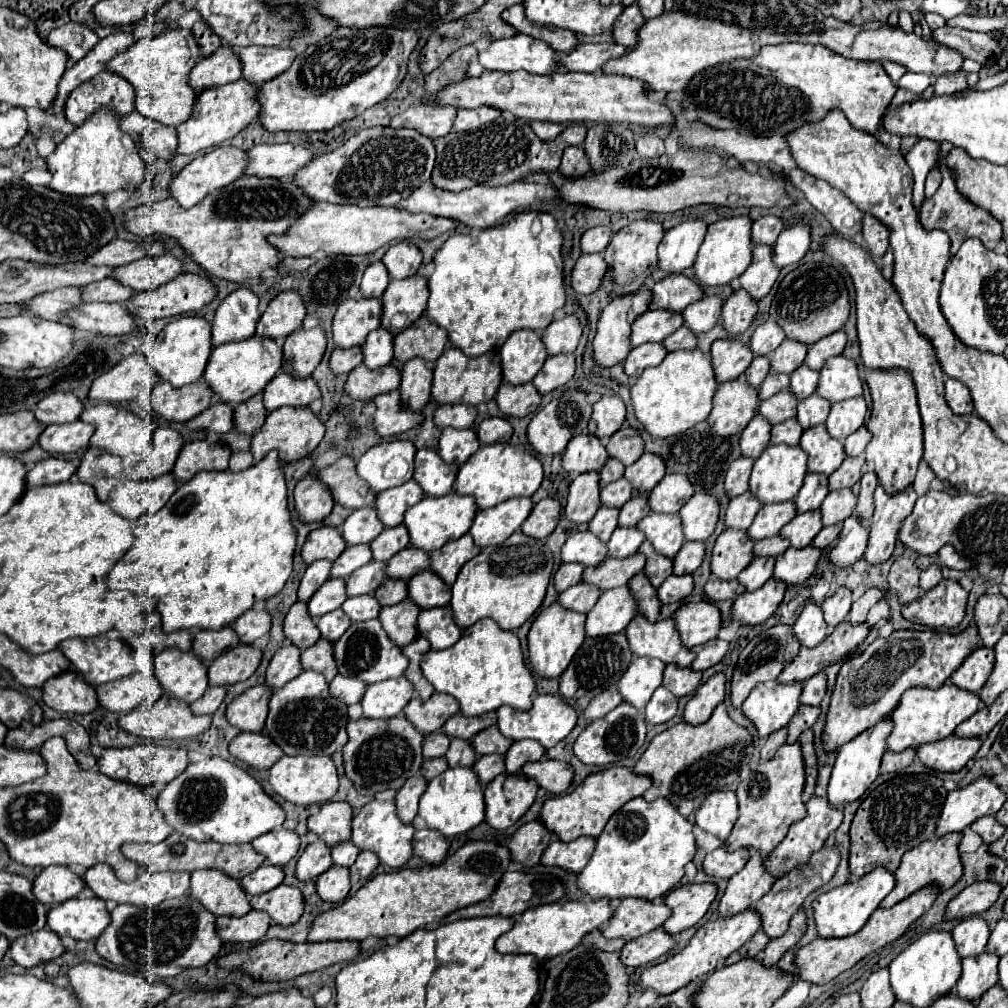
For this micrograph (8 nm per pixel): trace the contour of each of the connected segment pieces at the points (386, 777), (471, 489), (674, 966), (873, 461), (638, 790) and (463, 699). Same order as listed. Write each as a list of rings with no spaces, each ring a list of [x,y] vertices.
[[[403,714],[391,720],[359,718],[347,724],[347,734],[349,742],[343,746],[343,762],[345,774],[355,786],[369,788],[373,792],[389,788],[399,790],[405,780],[415,776],[421,768],[423,734],[419,734]]]
[[[489,444],[481,446],[465,464],[459,466],[455,476],[455,494],[473,496],[479,510],[497,506],[509,498],[533,496],[543,480],[541,462],[531,452],[521,452],[513,444]]]
[[[747,908],[735,916],[713,918],[695,932],[695,936],[689,940],[689,944],[677,956],[671,956],[665,962],[659,962],[657,966],[647,968],[641,974],[641,984],[645,988],[655,988],[659,994],[671,994],[671,992],[687,986],[689,982],[697,980],[699,976],[713,972],[721,958],[727,958],[737,948],[741,948],[759,928],[761,928],[761,914],[753,908]]]
[[[903,368],[865,370],[865,382],[873,398],[873,410],[867,422],[867,428],[873,434],[865,450],[867,462],[875,470],[883,488],[887,488],[887,492],[891,494],[913,484],[917,464],[923,456],[923,432],[921,432],[921,416],[917,408],[917,390],[911,372]]]
[[[611,766],[597,774],[589,774],[573,792],[563,794],[559,798],[557,796],[549,798],[543,804],[539,818],[549,830],[553,830],[565,842],[571,842],[579,836],[599,836],[599,832],[603,832],[603,824],[607,824],[613,812],[617,812],[631,798],[643,796],[643,792],[649,786],[651,786],[649,776],[635,774],[631,768],[625,766]]]
[[[487,618],[465,628],[455,646],[423,654],[421,672],[433,684],[435,692],[445,692],[459,702],[463,716],[481,716],[499,706],[511,706],[513,710],[531,708],[535,680],[525,666],[519,638]]]

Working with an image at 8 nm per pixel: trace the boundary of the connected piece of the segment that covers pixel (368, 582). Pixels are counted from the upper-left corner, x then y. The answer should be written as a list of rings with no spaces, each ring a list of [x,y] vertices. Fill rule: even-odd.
[[[371,560],[369,564],[365,564],[363,568],[355,570],[351,576],[347,576],[345,580],[345,590],[347,596],[361,596],[361,594],[373,594],[379,584],[383,584],[385,574],[383,574],[383,562],[375,562]]]

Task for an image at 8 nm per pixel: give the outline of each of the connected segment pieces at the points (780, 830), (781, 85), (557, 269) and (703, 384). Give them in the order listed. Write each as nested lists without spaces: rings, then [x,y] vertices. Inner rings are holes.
[[[799,742],[783,744],[771,760],[759,762],[759,766],[749,774],[749,778],[739,782],[737,786],[739,818],[733,826],[729,840],[725,842],[729,850],[747,846],[761,850],[763,854],[769,854],[783,840],[787,828],[807,814],[805,802],[801,798],[803,788],[805,788],[805,760],[801,744]]]
[[[779,44],[763,46],[755,58],[733,60],[701,72],[691,80],[683,108],[687,114],[697,112],[695,118],[713,128],[733,128],[753,136],[787,136],[839,108],[857,130],[881,138],[883,116],[895,92],[897,86],[881,62],[843,58],[821,44]]]
[[[521,212],[499,228],[483,230],[477,240],[467,234],[453,234],[433,256],[435,272],[429,282],[429,302],[425,316],[439,328],[447,330],[449,346],[459,348],[465,356],[477,358],[481,354],[499,350],[515,330],[543,332],[553,312],[565,304],[563,260],[561,260],[561,232],[555,228],[555,218],[549,212]]]
[[[697,348],[677,350],[669,352],[659,366],[647,368],[633,380],[631,402],[637,420],[653,438],[669,438],[693,428],[709,416],[715,388],[717,384],[709,356]]]

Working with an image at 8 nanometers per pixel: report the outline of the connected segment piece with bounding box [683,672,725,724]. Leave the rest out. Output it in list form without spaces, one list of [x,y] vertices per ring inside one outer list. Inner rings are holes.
[[[717,672],[703,686],[699,686],[699,690],[687,702],[683,720],[689,724],[707,722],[711,712],[723,698],[725,698],[725,674]]]

